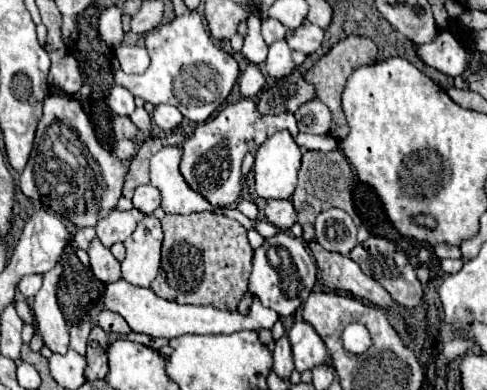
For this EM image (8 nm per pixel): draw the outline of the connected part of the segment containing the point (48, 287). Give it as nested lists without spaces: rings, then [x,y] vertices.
[[[57,262],[57,266],[43,274],[43,286],[35,296],[33,302],[33,316],[37,330],[45,342],[45,346],[51,352],[67,354],[69,350],[69,330],[65,326],[63,312],[57,306],[57,286],[63,276],[63,264]]]

